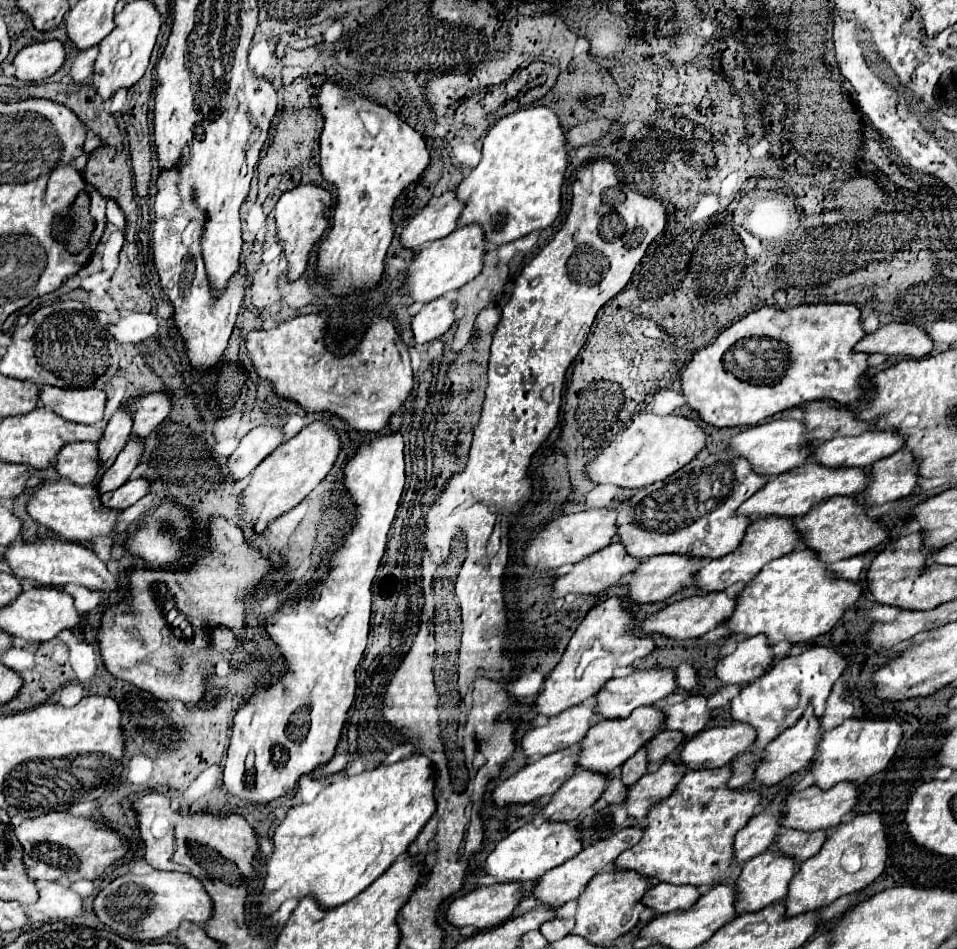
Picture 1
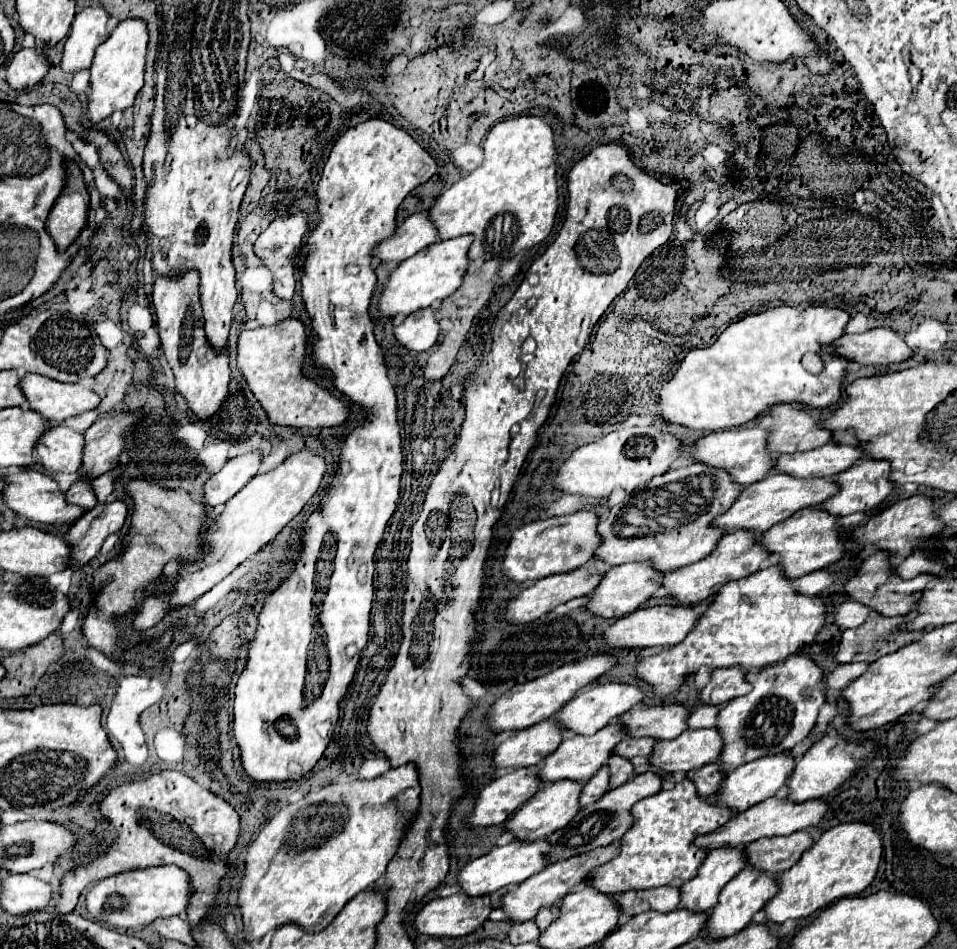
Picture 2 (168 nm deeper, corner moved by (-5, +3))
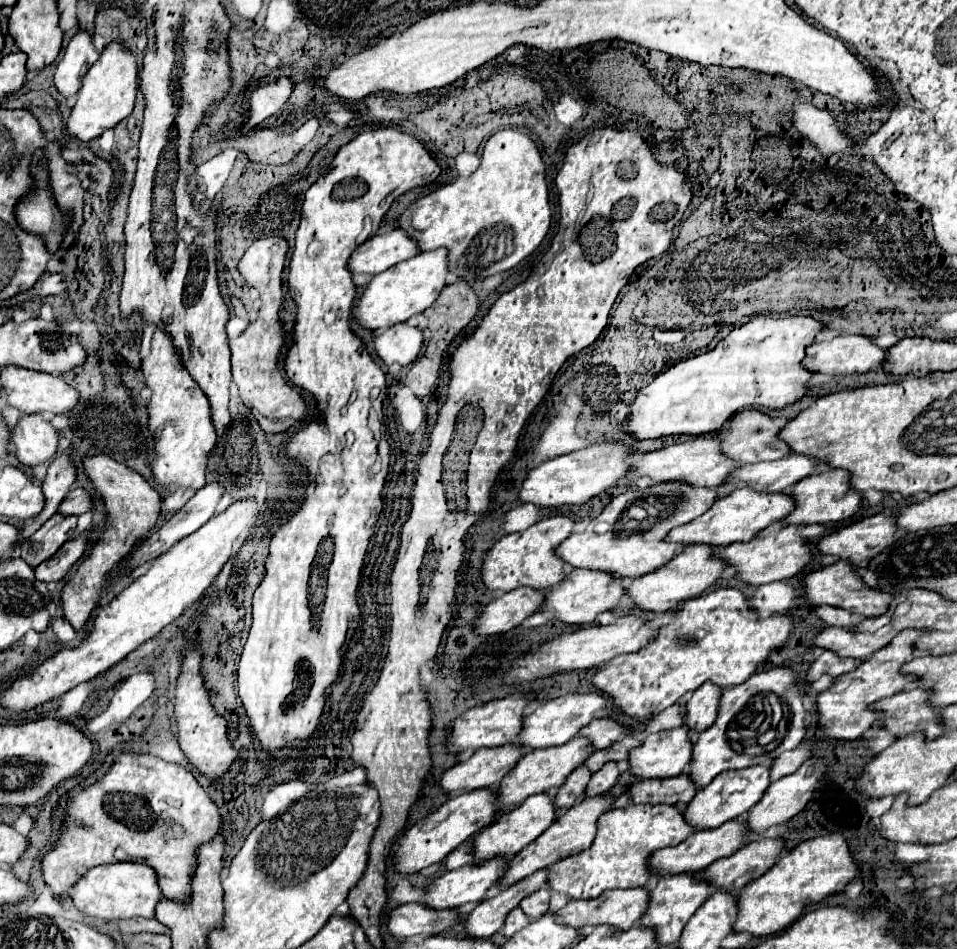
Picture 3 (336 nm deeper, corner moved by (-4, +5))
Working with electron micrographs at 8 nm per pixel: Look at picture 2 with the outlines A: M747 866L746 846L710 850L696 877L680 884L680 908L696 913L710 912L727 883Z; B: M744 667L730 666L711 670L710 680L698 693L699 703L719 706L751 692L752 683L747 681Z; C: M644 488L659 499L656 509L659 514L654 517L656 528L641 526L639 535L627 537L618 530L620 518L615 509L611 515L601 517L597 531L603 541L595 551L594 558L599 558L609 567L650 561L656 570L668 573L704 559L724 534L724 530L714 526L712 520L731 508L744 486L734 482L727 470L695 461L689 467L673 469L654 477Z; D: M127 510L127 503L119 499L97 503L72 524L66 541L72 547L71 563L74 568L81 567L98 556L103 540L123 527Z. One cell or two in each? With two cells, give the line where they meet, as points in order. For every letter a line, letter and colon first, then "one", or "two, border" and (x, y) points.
A: one
B: one
C: one
D: one

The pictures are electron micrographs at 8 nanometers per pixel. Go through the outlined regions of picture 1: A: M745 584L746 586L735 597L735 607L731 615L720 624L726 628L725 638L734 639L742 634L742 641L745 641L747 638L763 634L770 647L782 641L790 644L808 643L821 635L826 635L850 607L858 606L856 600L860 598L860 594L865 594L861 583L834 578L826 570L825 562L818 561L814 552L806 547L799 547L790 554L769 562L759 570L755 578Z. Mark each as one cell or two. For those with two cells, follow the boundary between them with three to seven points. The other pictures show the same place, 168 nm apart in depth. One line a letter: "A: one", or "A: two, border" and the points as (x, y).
A: one

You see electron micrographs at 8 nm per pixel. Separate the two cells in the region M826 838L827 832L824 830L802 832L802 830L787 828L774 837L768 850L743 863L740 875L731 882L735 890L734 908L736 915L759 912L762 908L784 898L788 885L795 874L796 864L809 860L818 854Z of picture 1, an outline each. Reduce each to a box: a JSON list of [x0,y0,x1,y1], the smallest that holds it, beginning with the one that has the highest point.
[[769,828,827,863],[731,849,796,915]]

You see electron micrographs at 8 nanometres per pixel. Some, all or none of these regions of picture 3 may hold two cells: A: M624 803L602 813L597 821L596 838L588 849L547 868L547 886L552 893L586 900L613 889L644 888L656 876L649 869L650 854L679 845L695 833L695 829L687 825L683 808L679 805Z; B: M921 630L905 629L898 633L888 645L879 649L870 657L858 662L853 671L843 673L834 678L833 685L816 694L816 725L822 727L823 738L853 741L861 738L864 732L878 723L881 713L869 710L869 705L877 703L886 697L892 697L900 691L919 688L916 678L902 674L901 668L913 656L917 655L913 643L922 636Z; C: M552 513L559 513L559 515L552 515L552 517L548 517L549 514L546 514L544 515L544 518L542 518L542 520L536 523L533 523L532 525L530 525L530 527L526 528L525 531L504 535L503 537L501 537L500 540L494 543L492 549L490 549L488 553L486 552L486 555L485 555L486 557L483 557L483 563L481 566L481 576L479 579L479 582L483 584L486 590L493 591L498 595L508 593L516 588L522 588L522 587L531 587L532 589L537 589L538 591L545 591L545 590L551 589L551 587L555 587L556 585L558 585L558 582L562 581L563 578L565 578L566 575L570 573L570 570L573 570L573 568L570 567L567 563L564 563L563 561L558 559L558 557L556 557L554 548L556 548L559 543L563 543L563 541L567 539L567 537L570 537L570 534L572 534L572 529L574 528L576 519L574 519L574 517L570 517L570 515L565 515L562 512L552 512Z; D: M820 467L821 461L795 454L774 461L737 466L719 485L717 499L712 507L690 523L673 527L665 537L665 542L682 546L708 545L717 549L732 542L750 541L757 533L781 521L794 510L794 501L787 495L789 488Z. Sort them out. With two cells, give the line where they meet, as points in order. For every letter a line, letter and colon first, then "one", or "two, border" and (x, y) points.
A: one
B: one
C: one
D: two, border (786, 492), (759, 491), (749, 487), (742, 487), (736, 488), (725, 496), (717, 498)

